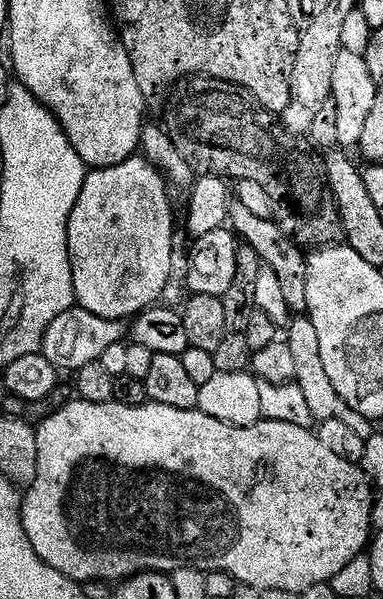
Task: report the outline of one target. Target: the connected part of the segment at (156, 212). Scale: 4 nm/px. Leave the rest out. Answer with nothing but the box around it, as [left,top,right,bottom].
[67,156,175,321]

